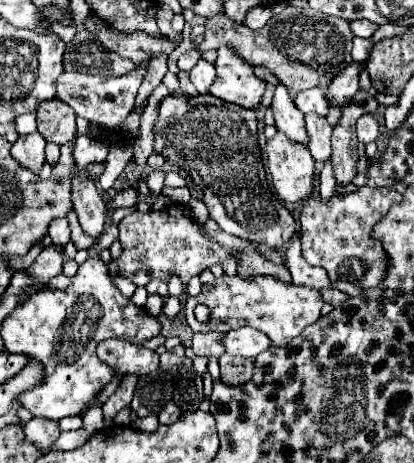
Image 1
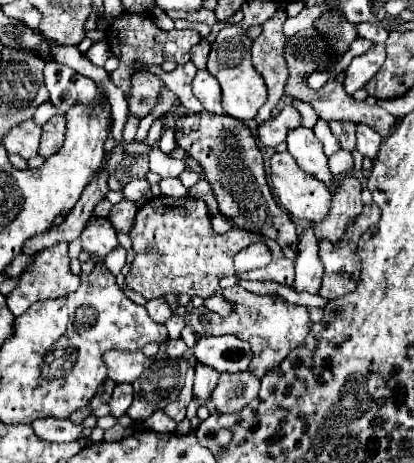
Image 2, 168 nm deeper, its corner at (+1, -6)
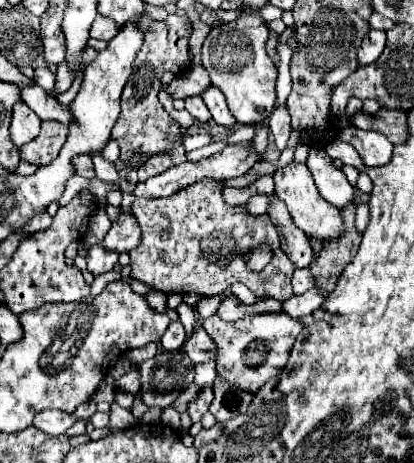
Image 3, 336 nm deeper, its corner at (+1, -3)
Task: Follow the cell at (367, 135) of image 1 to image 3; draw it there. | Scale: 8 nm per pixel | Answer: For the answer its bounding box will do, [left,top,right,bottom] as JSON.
[338,127,394,167]

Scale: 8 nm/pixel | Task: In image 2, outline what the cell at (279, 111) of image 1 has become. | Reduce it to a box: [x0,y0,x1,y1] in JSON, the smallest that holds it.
[286,126,334,186]

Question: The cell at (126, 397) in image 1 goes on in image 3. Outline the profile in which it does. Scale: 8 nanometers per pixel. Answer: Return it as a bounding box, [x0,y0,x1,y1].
[116,367,142,395]

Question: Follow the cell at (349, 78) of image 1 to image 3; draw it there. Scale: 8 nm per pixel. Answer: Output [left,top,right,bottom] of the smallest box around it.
[358,29,386,65]

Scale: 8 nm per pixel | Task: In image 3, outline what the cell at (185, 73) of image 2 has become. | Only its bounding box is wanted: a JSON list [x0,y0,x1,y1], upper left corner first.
[186,97,212,123]

